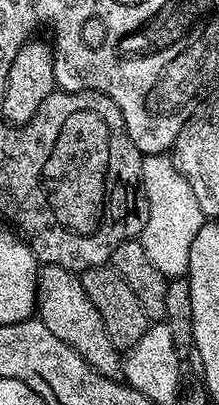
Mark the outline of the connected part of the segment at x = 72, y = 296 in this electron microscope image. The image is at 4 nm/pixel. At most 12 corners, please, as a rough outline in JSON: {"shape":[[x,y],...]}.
{"shape":[[38,269],[37,319],[97,374],[115,378],[109,342],[76,273]]}

